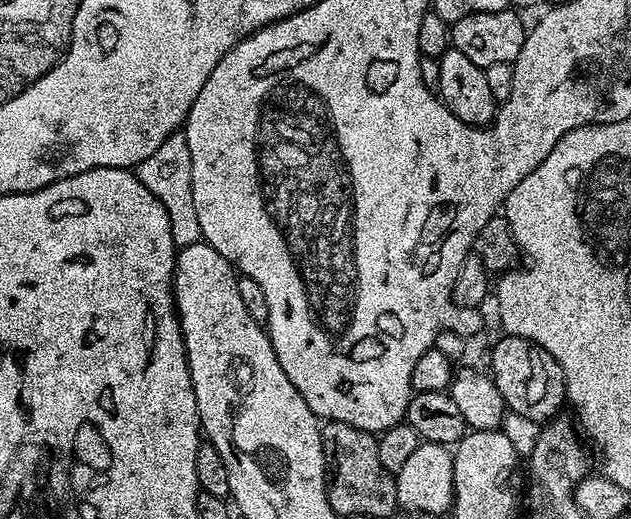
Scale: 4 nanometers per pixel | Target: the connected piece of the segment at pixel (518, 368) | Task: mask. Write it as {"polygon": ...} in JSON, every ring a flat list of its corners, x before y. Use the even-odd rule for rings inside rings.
{"polygon":[[500,335,491,352,490,375,512,413,536,422,547,422,567,400,567,380,561,366,541,346,520,336]]}

